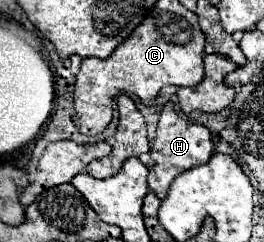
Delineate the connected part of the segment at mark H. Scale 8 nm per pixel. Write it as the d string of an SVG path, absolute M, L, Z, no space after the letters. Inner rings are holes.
M166 103L162 113L160 113L160 121L158 121L158 129L156 129L156 139L154 145L150 149L150 173L148 173L148 185L150 189L158 195L158 199L166 199L170 183L184 171L196 167L196 165L204 165L208 163L208 159L214 153L214 143L210 137L210 131L204 125L196 125L186 121L184 117L180 117L174 109L172 103Z

